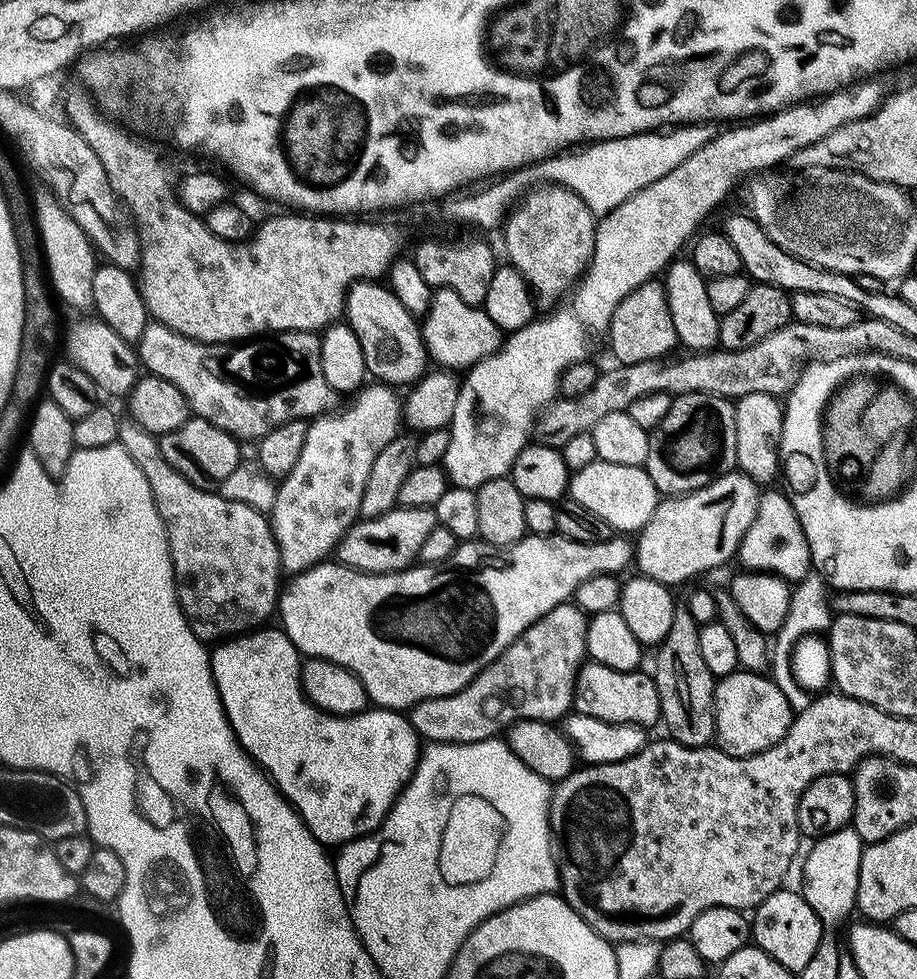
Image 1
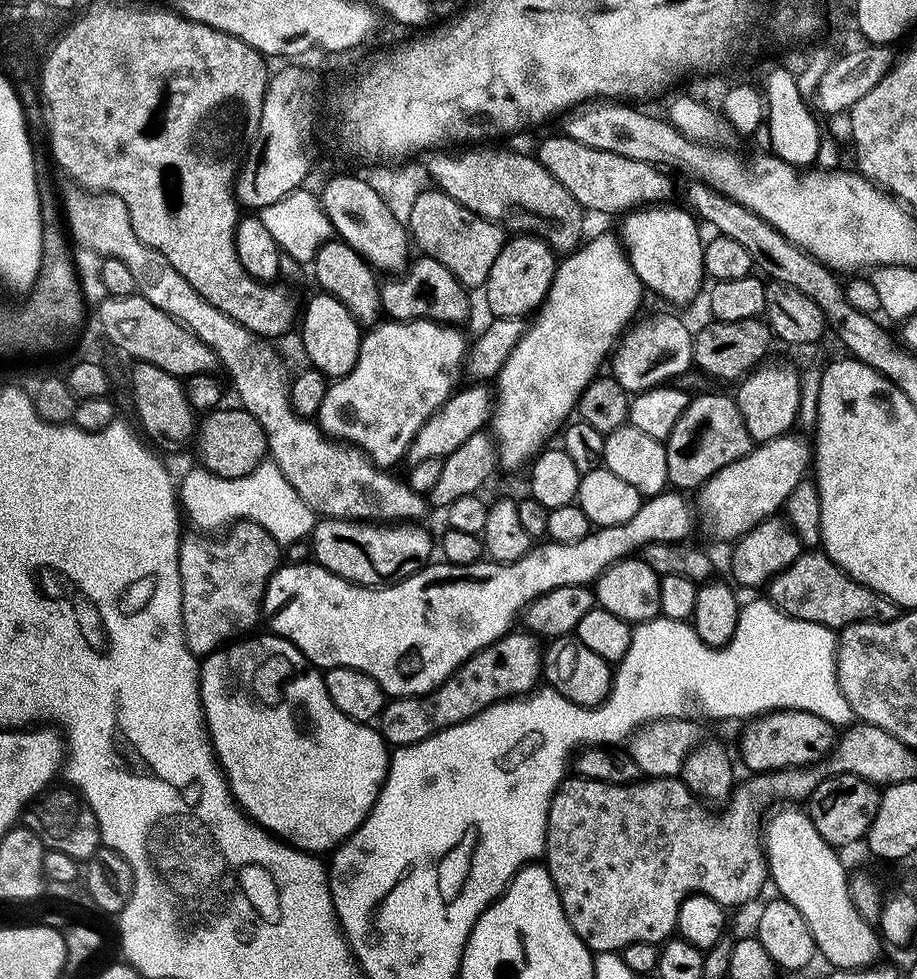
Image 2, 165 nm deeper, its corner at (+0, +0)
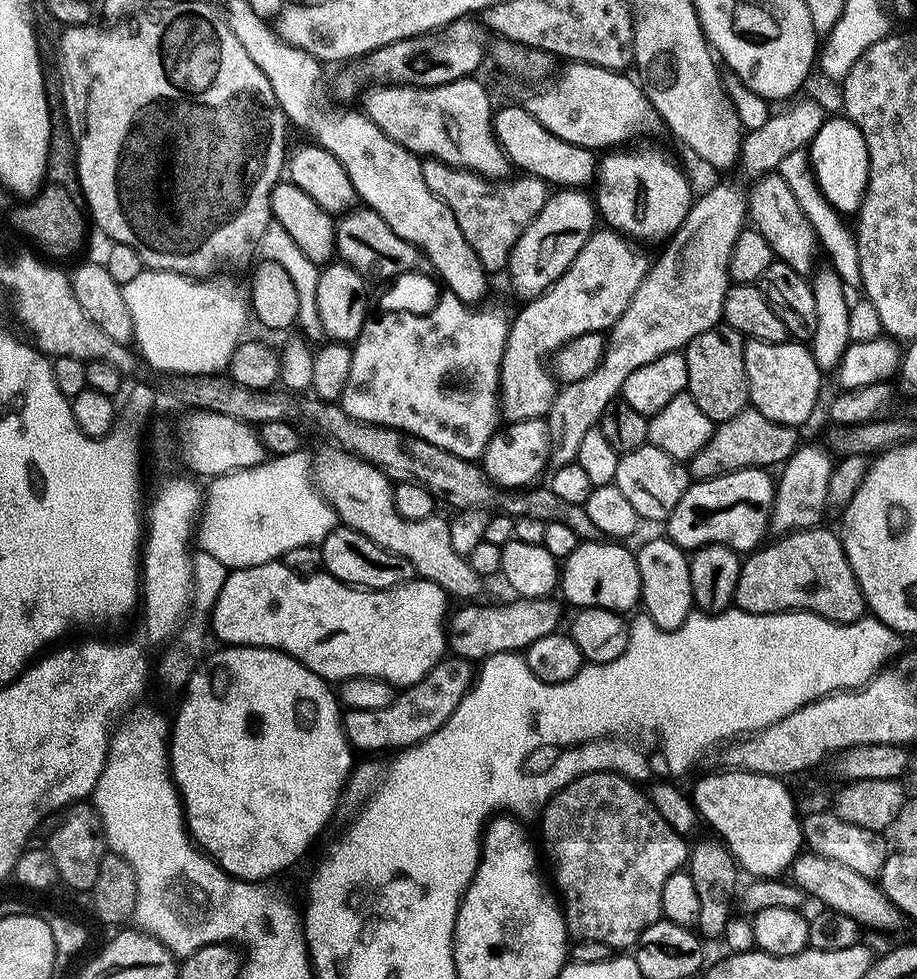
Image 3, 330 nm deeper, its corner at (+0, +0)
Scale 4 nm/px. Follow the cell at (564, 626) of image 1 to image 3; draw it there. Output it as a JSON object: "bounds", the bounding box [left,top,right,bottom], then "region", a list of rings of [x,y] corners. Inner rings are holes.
{"bounds":[342,655,473,753],"region":[[[449,655],[438,661],[426,674],[426,678],[410,685],[409,688],[397,691],[390,706],[381,706],[379,710],[347,709],[342,719],[348,743],[357,753],[392,751],[395,753],[397,750],[421,744],[426,738],[430,738],[430,734],[442,730],[442,726],[450,722],[454,710],[458,710],[458,702],[462,702],[462,698],[473,683],[473,665],[458,656]]]}

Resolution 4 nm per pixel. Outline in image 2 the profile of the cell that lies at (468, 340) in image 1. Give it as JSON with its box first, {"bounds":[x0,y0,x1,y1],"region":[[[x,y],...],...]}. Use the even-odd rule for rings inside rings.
{"bounds":[380,254,472,326],"region":[[[423,254],[417,255],[403,274],[385,279],[380,285],[383,315],[394,320],[426,319],[449,326],[463,325],[463,320],[472,308],[467,295],[469,296],[469,293],[464,285],[456,281],[454,274],[450,274],[450,270],[442,266],[442,262]]]}

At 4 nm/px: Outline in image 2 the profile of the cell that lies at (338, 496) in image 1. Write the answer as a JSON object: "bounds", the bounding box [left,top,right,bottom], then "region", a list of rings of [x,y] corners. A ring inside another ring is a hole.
{"bounds":[318,319,466,470],"region":[[[389,319],[369,327],[350,374],[329,383],[326,398],[322,398],[318,413],[321,432],[359,448],[381,470],[403,461],[414,434],[454,392],[452,375],[461,371],[466,353],[460,331],[426,319]]]}

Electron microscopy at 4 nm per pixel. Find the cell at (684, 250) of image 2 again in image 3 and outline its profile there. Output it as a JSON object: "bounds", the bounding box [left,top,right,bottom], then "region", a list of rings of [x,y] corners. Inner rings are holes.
{"bounds":[594,148,694,241],"region":[[[644,148],[641,152],[622,152],[626,150],[612,150],[601,155],[594,177],[594,203],[601,221],[605,220],[607,227],[613,232],[620,233],[633,241],[661,240],[667,241],[670,236],[679,230],[691,210],[694,193],[688,185],[688,180],[663,156],[652,148]]]}

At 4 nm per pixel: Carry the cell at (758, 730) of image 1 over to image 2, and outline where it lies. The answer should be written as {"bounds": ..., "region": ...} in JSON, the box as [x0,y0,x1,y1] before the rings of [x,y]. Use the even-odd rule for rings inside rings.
{"bounds":[740,708,837,774],"region":[[[786,708],[778,712],[765,712],[749,719],[740,736],[740,756],[752,774],[776,772],[780,768],[806,768],[816,766],[836,746],[837,729],[826,718],[809,712]]]}

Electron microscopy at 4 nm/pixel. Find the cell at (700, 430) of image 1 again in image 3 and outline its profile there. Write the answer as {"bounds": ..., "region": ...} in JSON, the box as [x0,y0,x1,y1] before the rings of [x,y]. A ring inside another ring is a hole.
{"bounds":[686,406,802,480],"region":[[[749,406],[734,414],[734,418],[719,421],[712,429],[712,436],[694,454],[692,460],[687,461],[686,467],[696,480],[709,480],[743,468],[768,470],[771,469],[771,464],[783,465],[784,461],[789,460],[796,453],[802,440],[796,432],[799,431],[793,425],[770,422],[766,414]]]}

